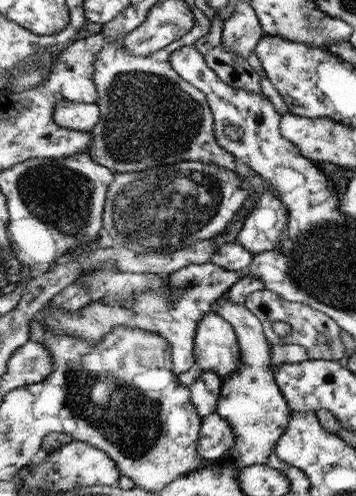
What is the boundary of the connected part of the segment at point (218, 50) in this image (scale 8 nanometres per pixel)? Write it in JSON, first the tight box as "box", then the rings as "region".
{"box":[193,16,259,94],"region":[[[219,16],[211,20],[209,33],[200,37],[193,45],[204,54],[204,60],[215,70],[221,81],[235,89],[259,94],[259,74],[247,63],[247,59],[223,47],[224,23]]]}

